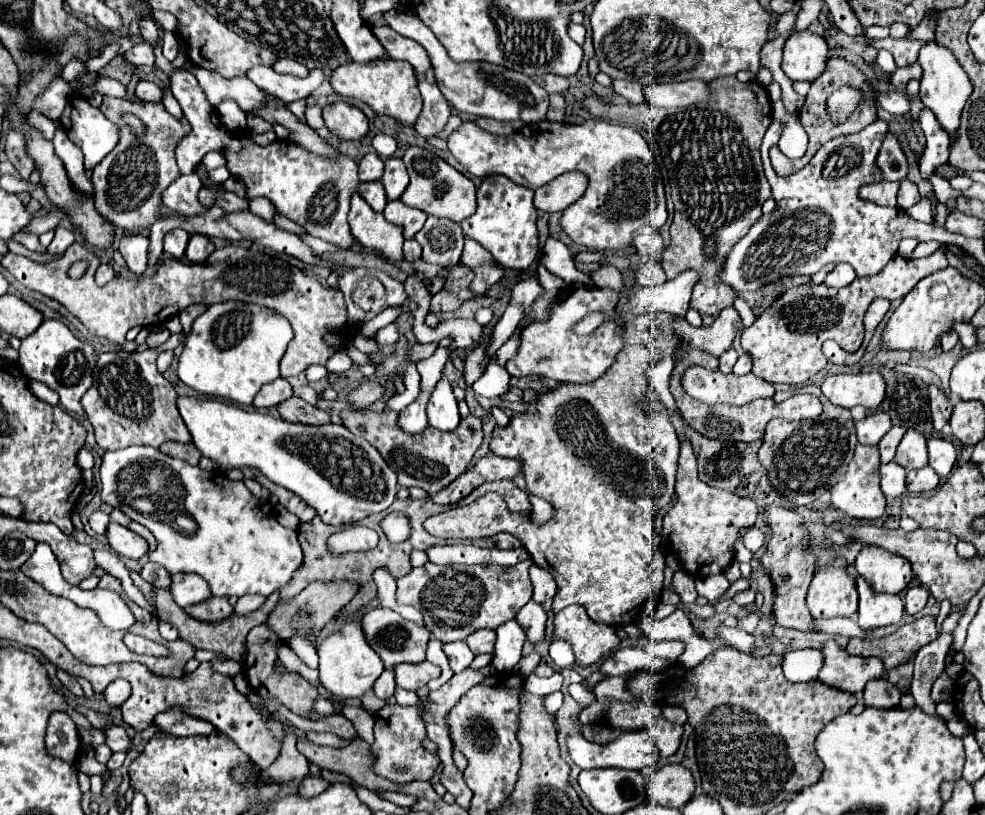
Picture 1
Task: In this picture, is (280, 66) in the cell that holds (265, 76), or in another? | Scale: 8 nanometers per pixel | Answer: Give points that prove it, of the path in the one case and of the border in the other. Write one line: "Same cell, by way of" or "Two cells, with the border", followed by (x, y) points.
Two cells, with the border (272, 66), (272, 68), (277, 73), (294, 75), (295, 77), (300, 78), (308, 77), (310, 70)

